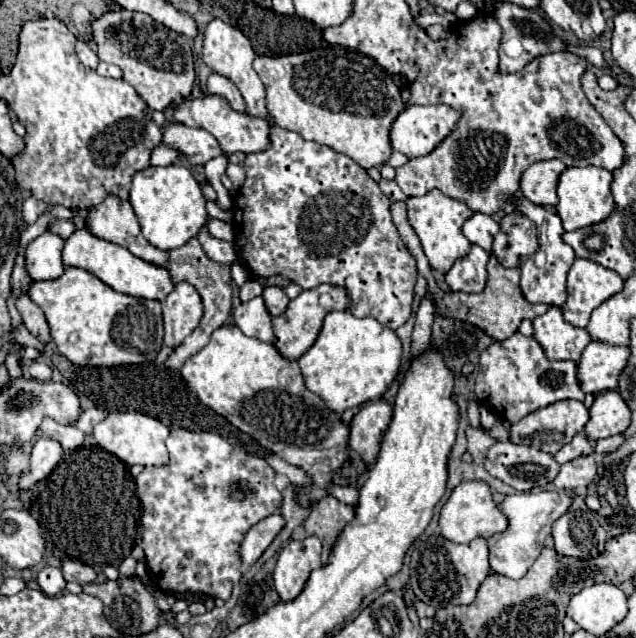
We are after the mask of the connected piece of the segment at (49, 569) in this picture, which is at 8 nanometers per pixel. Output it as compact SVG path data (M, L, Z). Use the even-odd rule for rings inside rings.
M44 566L40 572L38 572L38 578L36 578L38 586L48 594L48 596L56 596L60 594L64 588L66 588L66 580L62 576L62 570L60 568L54 568L54 566Z

